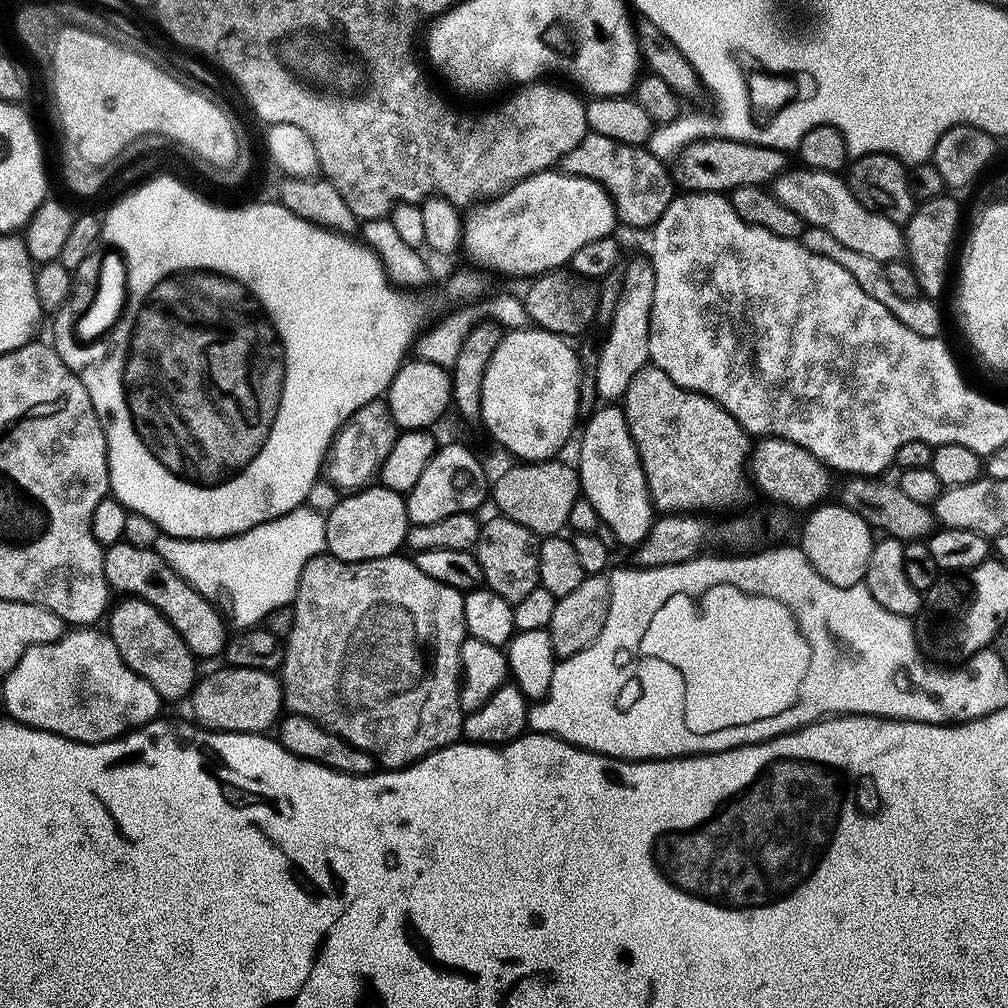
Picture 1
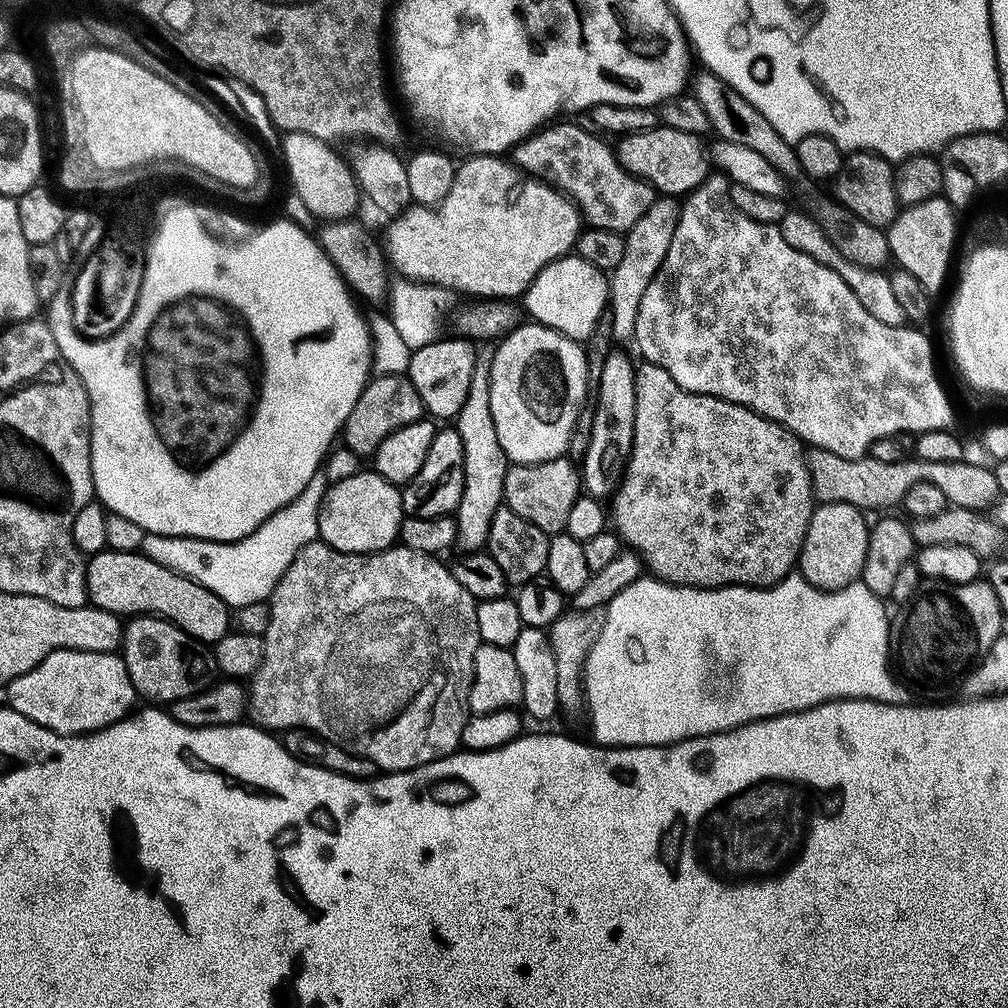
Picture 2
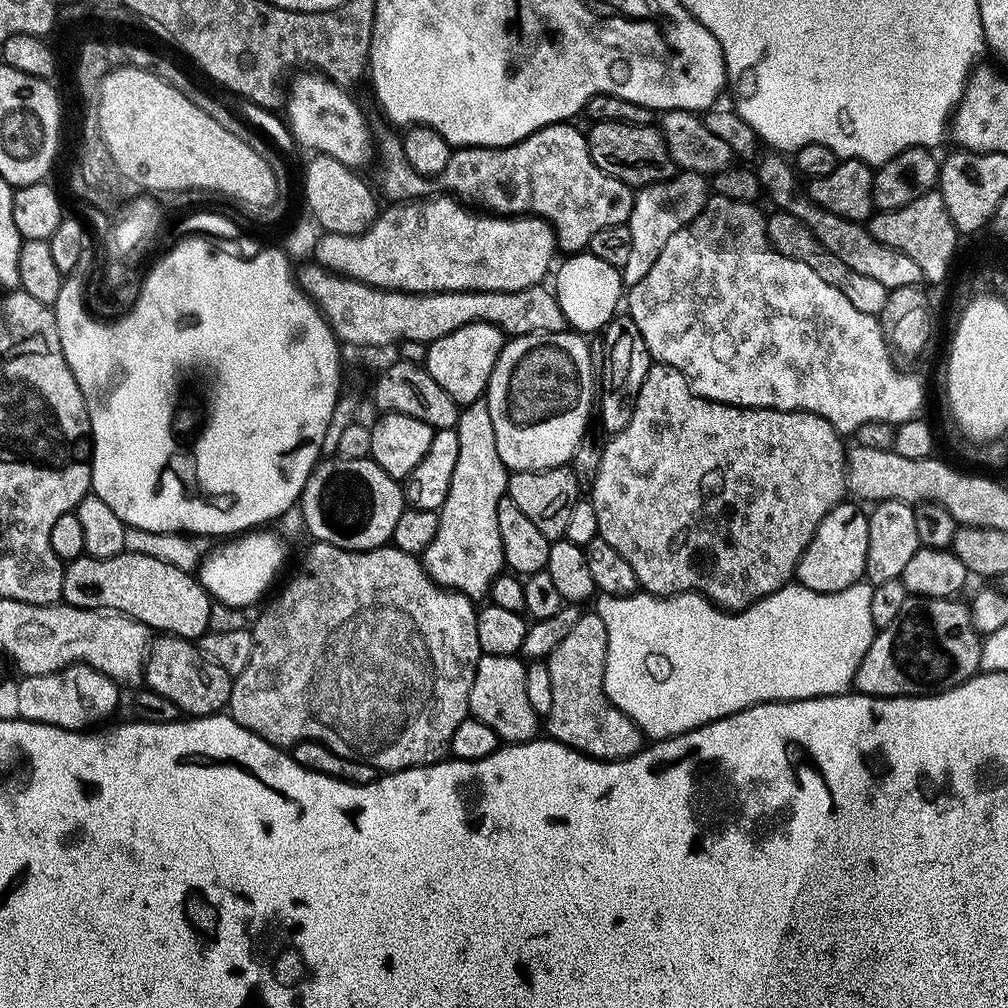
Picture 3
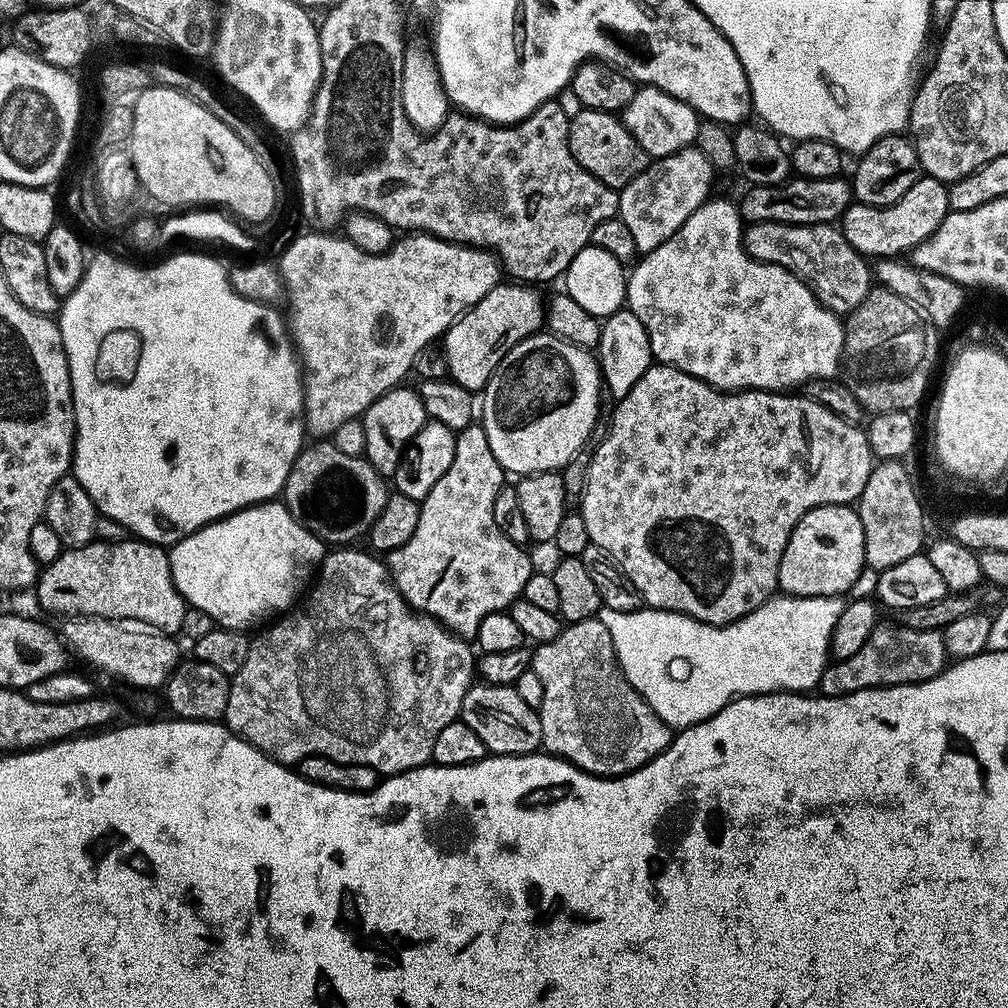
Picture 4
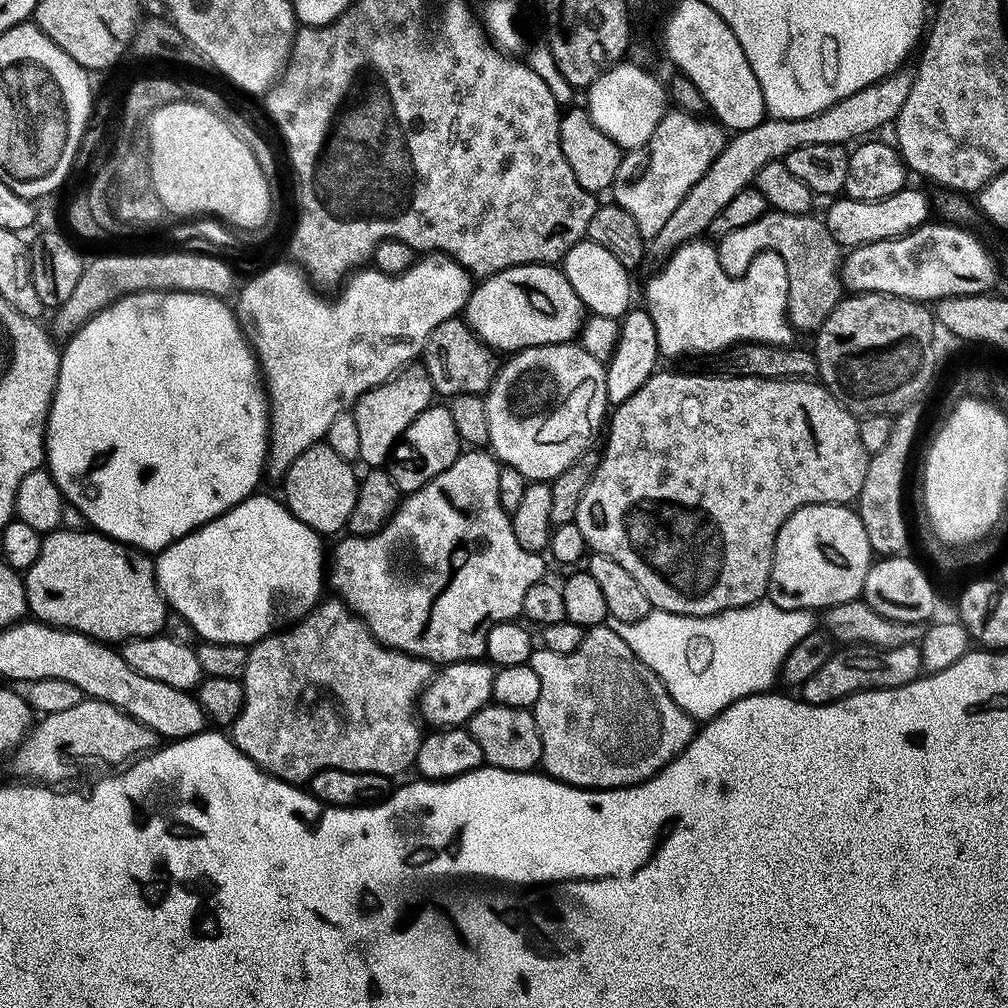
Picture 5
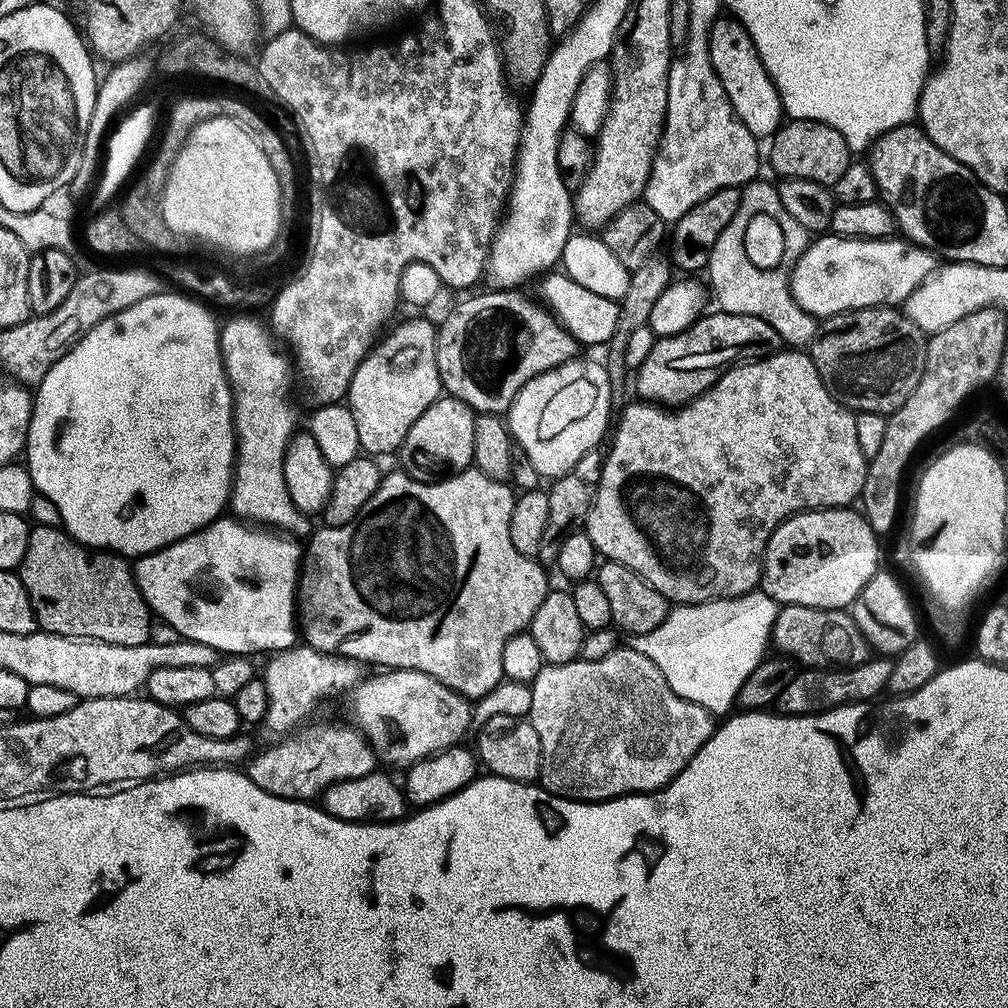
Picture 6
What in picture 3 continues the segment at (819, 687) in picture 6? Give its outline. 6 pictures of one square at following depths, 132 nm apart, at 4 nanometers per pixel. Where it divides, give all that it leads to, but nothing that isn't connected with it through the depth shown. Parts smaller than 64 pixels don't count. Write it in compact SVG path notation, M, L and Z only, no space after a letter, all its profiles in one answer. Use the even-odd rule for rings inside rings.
M918 596L909 599L904 615L890 626L879 629L870 642L870 650L862 658L856 671L854 688L861 696L922 696L948 692L954 686L965 684L980 672L982 636L972 621L972 609L960 598L928 598Z

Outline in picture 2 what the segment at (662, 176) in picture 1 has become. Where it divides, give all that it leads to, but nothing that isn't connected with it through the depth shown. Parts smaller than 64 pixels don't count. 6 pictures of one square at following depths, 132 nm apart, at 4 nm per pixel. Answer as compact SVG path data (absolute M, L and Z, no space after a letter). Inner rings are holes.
M560 122L549 123L521 140L511 149L511 163L564 193L580 209L585 225L627 234L657 200L656 189L621 166L613 145L603 135L576 124L556 123Z

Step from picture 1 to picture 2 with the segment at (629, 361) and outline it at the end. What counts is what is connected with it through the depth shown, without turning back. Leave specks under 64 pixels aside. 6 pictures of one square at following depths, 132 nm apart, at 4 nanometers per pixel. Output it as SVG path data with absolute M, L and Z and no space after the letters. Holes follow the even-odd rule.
M657 198L634 222L634 226L624 236L626 251L622 253L622 262L610 274L608 282L608 308L612 317L613 341L631 341L636 335L636 319L638 318L638 306L642 306L642 294L646 294L646 286L658 274L666 254L670 250L670 242L674 238L674 230L680 221L681 205L672 198Z

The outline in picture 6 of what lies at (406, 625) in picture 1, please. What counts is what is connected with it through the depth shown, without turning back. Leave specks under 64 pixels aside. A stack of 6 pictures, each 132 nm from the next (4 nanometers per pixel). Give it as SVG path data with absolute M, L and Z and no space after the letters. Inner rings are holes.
M303 642L287 648L285 652L269 655L267 660L268 665L262 668L262 679L268 695L266 724L280 732L294 727L307 714L308 708L314 707L319 700L324 700L335 692L347 693L362 679L361 661L345 656L331 656ZM316 724L313 728L304 728L301 732L294 733L293 736L284 736L281 740L274 741L269 748L258 752L246 764L250 782L266 790L266 794L274 794L287 800L315 801L330 785L350 778L362 778L362 774L370 774L378 768L378 757L363 732L352 726L347 728L344 724Z

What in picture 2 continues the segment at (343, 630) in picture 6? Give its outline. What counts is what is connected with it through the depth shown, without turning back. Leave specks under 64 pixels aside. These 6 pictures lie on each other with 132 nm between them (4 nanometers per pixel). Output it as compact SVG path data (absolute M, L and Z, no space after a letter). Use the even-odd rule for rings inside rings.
M492 342L481 343L476 348L469 394L466 395L466 402L462 402L462 410L458 410L454 418L454 427L458 438L462 438L464 451L464 489L460 505L454 513L456 539L464 550L480 550L487 545L490 522L502 507L506 470L510 463L508 455L502 450L502 442L498 442L498 430L494 430L494 414L490 414L490 378L495 353L496 344Z

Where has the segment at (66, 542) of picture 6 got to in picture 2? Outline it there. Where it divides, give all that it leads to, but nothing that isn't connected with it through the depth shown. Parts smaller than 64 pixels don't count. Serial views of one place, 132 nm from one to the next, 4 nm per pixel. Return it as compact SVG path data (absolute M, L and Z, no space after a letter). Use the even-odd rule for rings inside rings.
M105 550L97 556L91 557L86 564L86 590L88 591L88 604L94 608L101 608L121 618L133 616L161 616L178 626L193 640L205 645L214 646L226 633L229 632L229 605L224 603L218 594L206 590L198 582L178 574L173 568L162 566L154 562L143 551L116 552Z

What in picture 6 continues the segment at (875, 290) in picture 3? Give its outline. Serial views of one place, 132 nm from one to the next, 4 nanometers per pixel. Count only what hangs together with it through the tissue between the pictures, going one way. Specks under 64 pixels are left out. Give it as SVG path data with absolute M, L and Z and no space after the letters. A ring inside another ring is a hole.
M752 182L740 192L740 205L731 222L722 230L722 234L714 242L712 257L708 260L706 275L710 292L716 295L719 311L760 316L771 324L777 337L788 346L808 346L818 335L817 317L809 312L801 312L796 307L789 285L779 276L776 270L764 271L752 262L749 249L746 247L748 227L744 225L744 216L752 216L752 212L776 212L774 218L781 224L784 241L789 249L800 250L806 244L806 231L786 212L779 200L777 189L771 184ZM712 283L712 288L711 284ZM804 344L804 345L800 345Z

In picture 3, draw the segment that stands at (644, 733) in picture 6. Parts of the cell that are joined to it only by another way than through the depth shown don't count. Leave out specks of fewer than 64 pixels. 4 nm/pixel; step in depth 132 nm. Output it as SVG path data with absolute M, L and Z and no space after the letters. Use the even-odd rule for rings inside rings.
M585 611L574 630L566 634L565 640L546 661L550 670L550 694L554 697L546 713L547 735L596 760L627 760L641 751L642 733L625 712L609 702L604 692L604 654L607 651L608 639L602 618L595 611Z

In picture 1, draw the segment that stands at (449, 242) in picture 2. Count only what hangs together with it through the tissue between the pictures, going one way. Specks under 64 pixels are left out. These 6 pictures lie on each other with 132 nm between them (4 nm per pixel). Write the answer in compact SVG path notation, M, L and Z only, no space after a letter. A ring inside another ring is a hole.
M563 170L536 172L504 189L499 196L467 209L463 217L462 252L468 255L470 263L477 264L477 269L489 268L500 276L535 278L563 269L571 261L574 250L586 246L586 242L594 242L594 238L613 235L615 228L618 228L616 205L598 182L585 176L569 176Z

